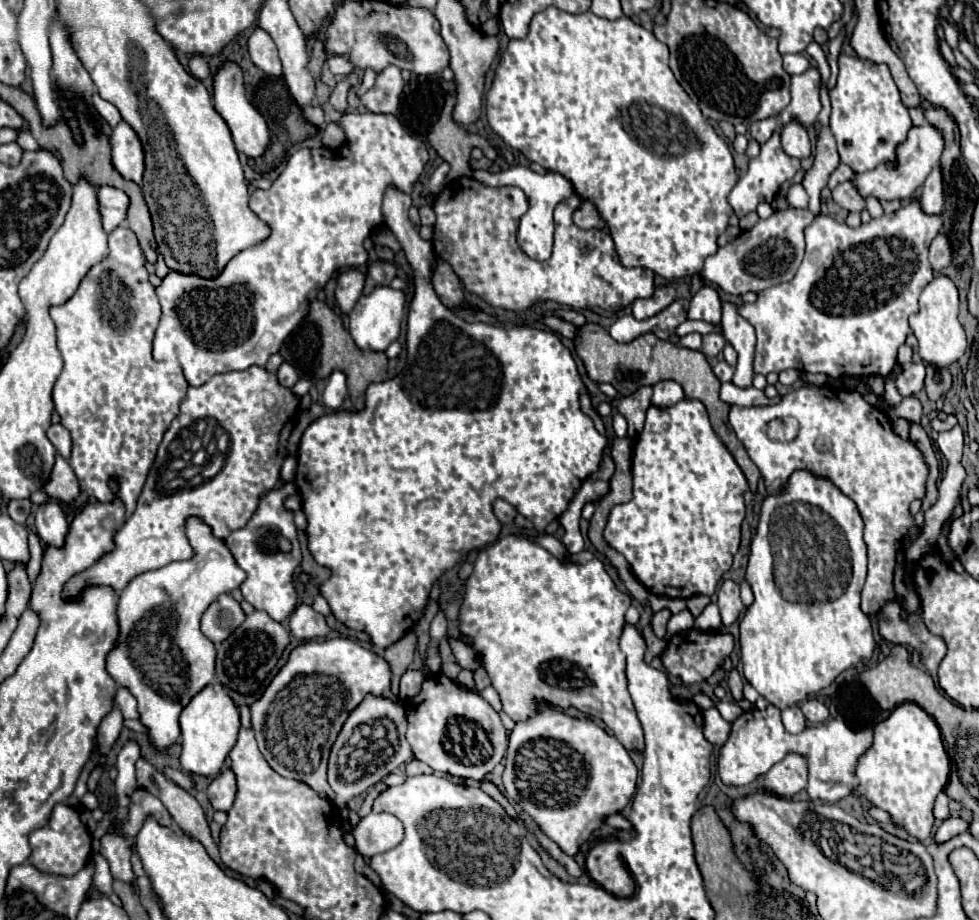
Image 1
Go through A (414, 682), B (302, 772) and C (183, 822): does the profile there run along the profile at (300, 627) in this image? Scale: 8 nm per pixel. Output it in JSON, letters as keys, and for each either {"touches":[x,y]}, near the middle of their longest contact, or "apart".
{"A":"apart","B":{"touches":[312,639]},"C":"apart"}

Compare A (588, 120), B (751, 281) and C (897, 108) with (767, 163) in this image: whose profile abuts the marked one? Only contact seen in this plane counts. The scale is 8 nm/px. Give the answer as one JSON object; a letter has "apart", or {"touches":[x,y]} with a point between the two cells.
{"A":{"touches":[729,193]},"B":{"touches":[751,227]},"C":"apart"}

